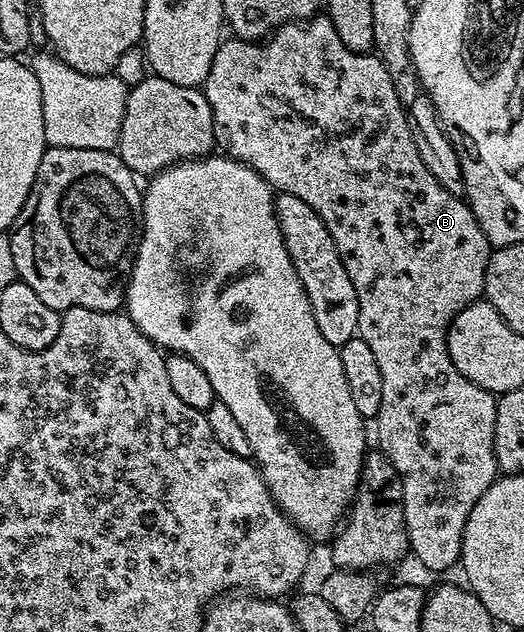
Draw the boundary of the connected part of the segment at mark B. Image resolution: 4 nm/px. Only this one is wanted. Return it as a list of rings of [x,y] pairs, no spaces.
[[[316,16],[302,22],[286,22],[274,34],[263,40],[248,40],[234,36],[220,41],[217,52],[213,56],[213,64],[209,68],[209,76],[202,84],[203,95],[209,100],[209,108],[213,112],[215,140],[220,147],[227,146],[226,153],[253,168],[271,186],[272,191],[279,194],[292,194],[297,200],[305,200],[317,216],[329,228],[329,236],[333,236],[333,244],[337,244],[337,252],[341,256],[341,264],[345,264],[345,272],[349,272],[349,280],[353,280],[353,288],[357,292],[357,308],[359,309],[358,337],[369,344],[373,356],[377,356],[377,368],[381,368],[381,412],[373,419],[375,438],[379,441],[378,453],[383,454],[397,468],[401,476],[401,492],[405,508],[405,528],[411,545],[410,553],[427,570],[447,570],[460,561],[463,553],[463,533],[465,524],[481,496],[493,485],[500,473],[499,465],[493,452],[493,428],[497,424],[496,395],[485,388],[477,388],[453,364],[447,347],[447,333],[451,322],[469,304],[480,301],[484,297],[485,268],[491,259],[493,249],[491,241],[485,236],[481,224],[473,216],[471,207],[458,194],[451,194],[425,168],[425,160],[415,147],[411,129],[407,123],[407,111],[403,109],[397,96],[397,88],[393,88],[393,80],[385,68],[385,64],[374,52],[350,50],[341,44],[341,36],[333,28],[331,19]]]

